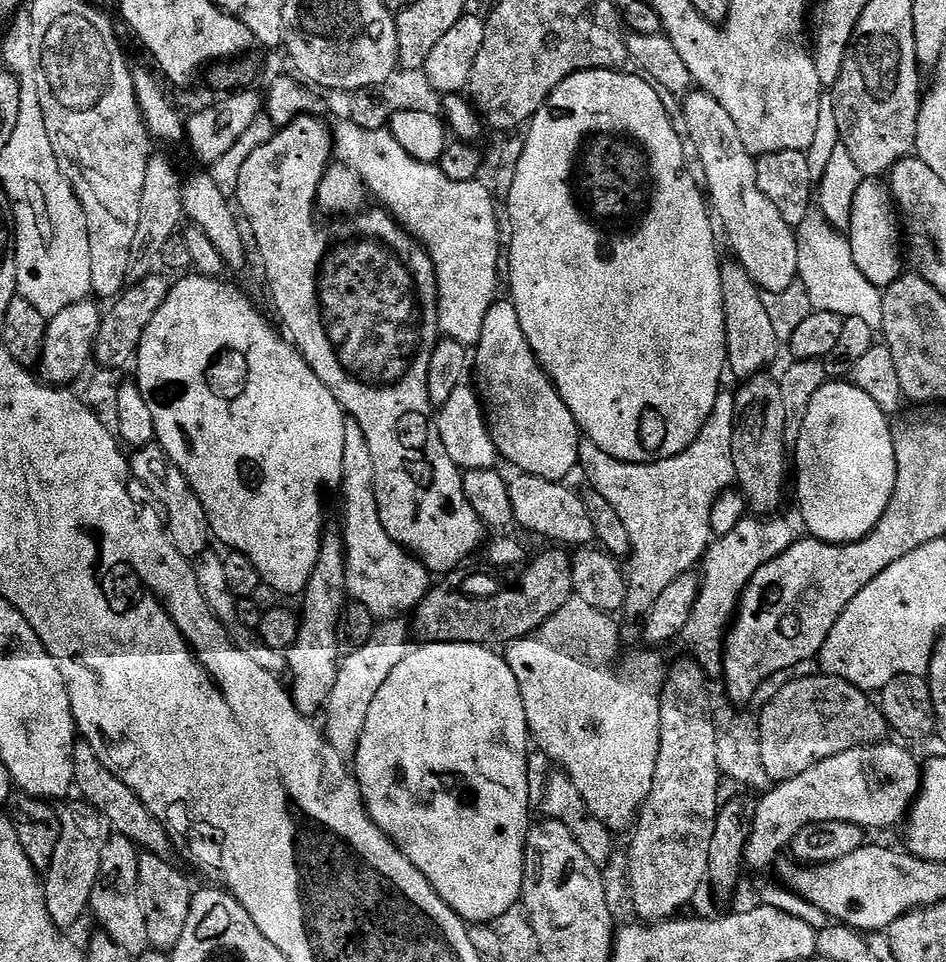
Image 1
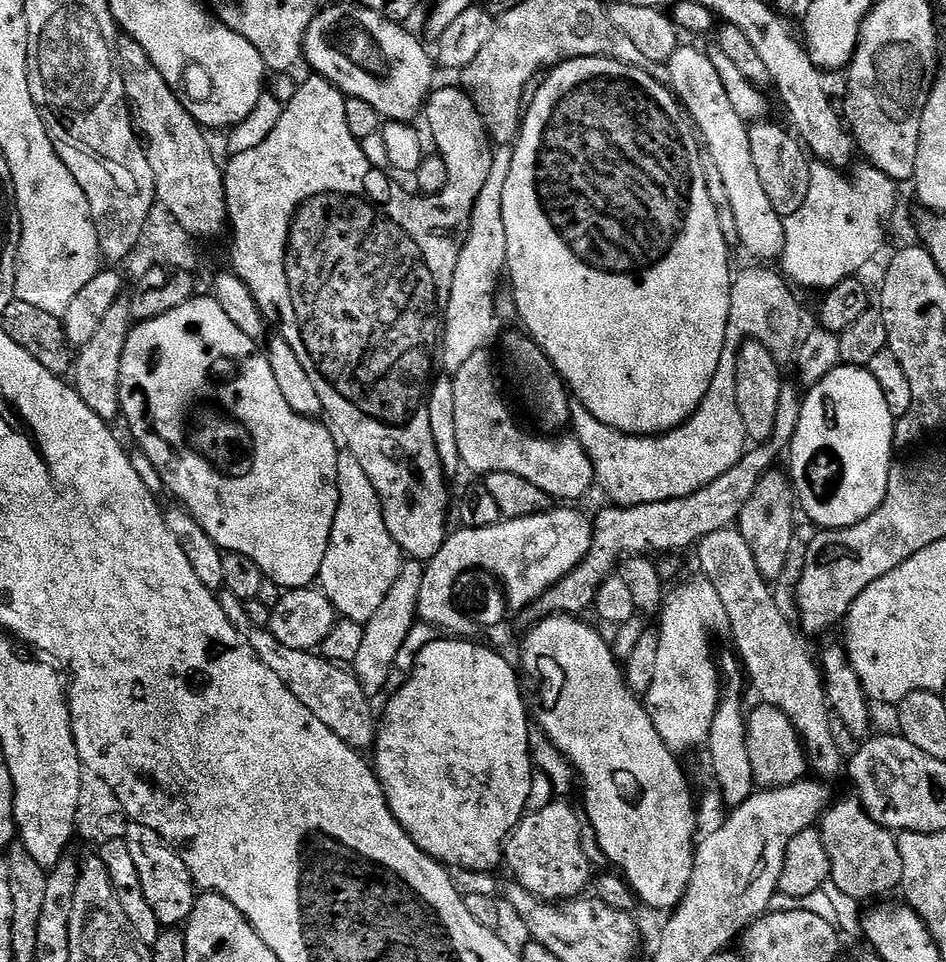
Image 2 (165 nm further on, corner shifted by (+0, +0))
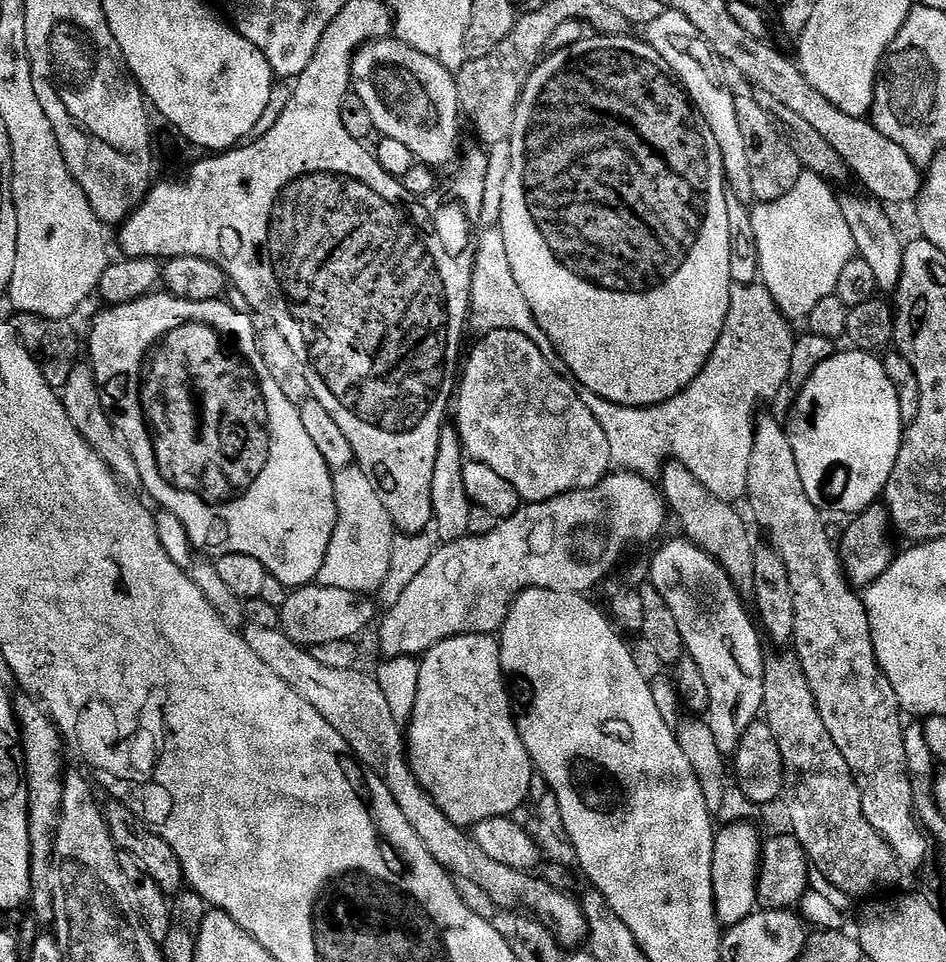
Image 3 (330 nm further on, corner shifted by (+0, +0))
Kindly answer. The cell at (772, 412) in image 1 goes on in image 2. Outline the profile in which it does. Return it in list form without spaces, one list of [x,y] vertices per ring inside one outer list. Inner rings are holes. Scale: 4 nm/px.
[[[779,470],[767,472],[758,482],[758,486],[754,486],[754,494],[750,494],[750,502],[742,506],[738,527],[742,538],[746,538],[746,546],[750,546],[754,554],[754,562],[762,578],[766,581],[775,582],[788,568],[788,559],[792,556],[792,543],[796,540],[796,512],[798,516],[798,501],[789,473],[779,472]]]

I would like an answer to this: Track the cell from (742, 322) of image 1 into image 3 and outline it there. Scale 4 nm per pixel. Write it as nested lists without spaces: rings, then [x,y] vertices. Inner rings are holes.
[[[764,415],[756,417],[754,450],[750,454],[750,470],[746,473],[746,504],[752,507],[757,526],[768,535],[767,543],[786,566],[786,575],[790,578],[790,594],[794,594],[794,655],[800,661],[806,682],[810,684],[810,694],[814,696],[826,734],[830,734],[834,746],[838,746],[842,758],[846,758],[846,766],[856,780],[866,822],[870,822],[870,826],[887,842],[905,869],[920,868],[928,856],[930,840],[914,810],[912,779],[906,766],[906,724],[900,721],[900,703],[894,694],[894,686],[890,686],[890,678],[886,678],[878,666],[864,601],[842,571],[837,549],[833,541],[832,544],[828,541],[828,532],[820,521],[821,509],[810,502],[810,494],[806,494],[806,486],[802,486],[802,474],[798,474],[798,461],[790,446],[788,429],[774,417]]]

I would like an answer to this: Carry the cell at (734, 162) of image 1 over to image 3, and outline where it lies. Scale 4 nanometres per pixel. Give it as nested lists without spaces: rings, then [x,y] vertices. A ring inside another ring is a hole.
[[[665,10],[658,18],[654,18],[654,22],[646,26],[646,32],[648,45],[662,54],[666,66],[670,66],[670,70],[688,93],[692,105],[699,110],[702,118],[706,118],[706,126],[710,126],[710,134],[714,134],[714,142],[718,142],[718,150],[722,150],[727,187],[732,189],[743,204],[751,205],[750,162],[746,159],[746,142],[742,139],[742,130],[738,127],[736,96],[724,85],[724,80],[716,69],[716,51],[712,49],[710,42],[706,42],[698,26],[690,22],[690,18],[671,10]]]

